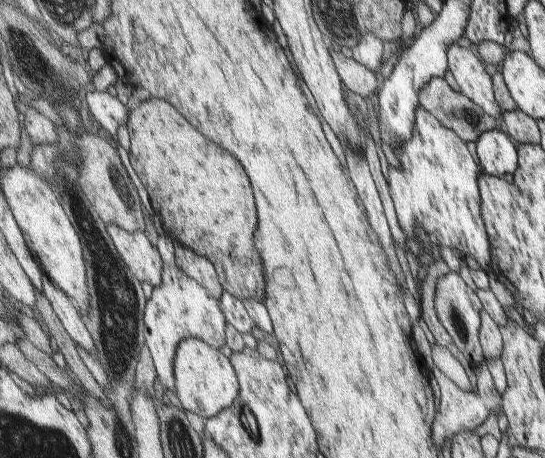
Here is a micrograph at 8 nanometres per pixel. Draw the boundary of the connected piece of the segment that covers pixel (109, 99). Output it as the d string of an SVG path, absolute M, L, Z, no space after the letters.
M94 91L87 95L87 104L96 122L118 142L118 126L129 122L130 110L120 102L120 98L110 92Z

